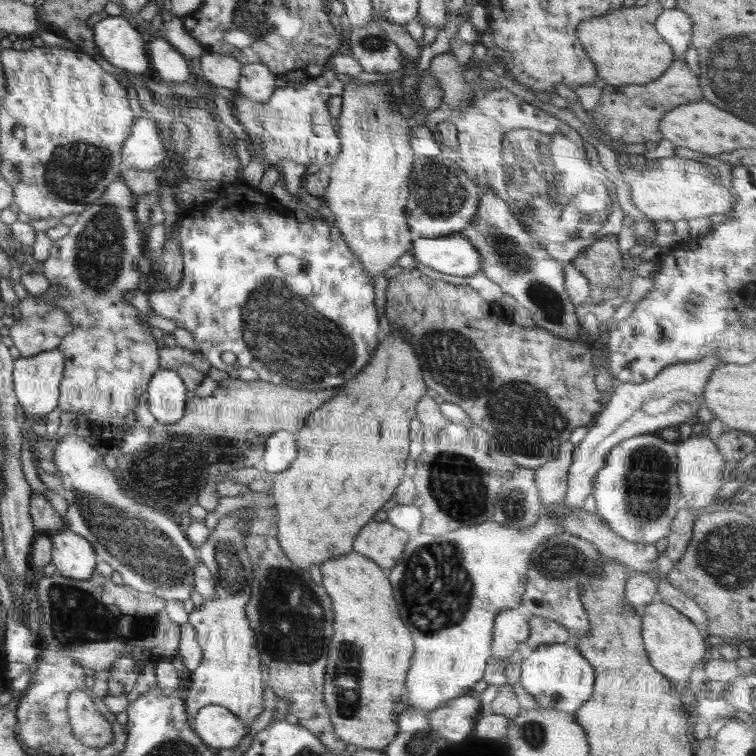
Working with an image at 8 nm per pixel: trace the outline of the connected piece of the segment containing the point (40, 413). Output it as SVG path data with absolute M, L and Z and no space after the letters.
M52 349L30 357L19 357L13 364L14 394L23 408L25 422L31 426L46 422L46 416L57 407L60 398L60 381L64 374L64 354Z

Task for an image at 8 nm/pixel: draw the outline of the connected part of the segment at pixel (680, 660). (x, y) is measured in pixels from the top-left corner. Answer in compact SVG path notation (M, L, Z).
M666 602L650 603L641 609L641 634L650 664L668 678L677 691L685 692L692 670L709 657L706 635L687 616Z

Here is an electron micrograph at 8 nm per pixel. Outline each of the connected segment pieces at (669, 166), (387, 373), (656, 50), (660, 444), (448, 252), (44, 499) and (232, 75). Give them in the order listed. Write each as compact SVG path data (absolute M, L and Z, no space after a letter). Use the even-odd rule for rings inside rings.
M619 158L620 177L630 187L634 206L652 221L656 220L690 220L711 214L724 214L734 208L733 188L716 182L711 175L710 166L688 158L662 158L649 161L646 168L638 171L632 169L622 158Z
M396 328L392 329L390 334L384 338L384 342L380 342L380 346L376 348L376 352L372 354L368 366L358 374L354 376L350 382L346 382L344 386L340 386L340 394L336 394L332 400L324 402L320 408L311 412L306 418L306 426L298 431L295 435L298 447L298 454L292 461L292 466L288 470L275 473L272 475L271 482L271 497L274 502L275 514L277 515L276 529L277 540L285 553L285 556L292 560L292 563L299 567L309 571L311 566L320 566L322 562L326 560L332 560L332 558L338 558L338 556L345 556L350 552L353 552L353 542L356 536L360 533L360 530L374 520L375 514L378 510L381 510L386 502L393 499L396 488L400 485L401 478L404 475L404 469L406 461L409 456L410 446L410 421L417 416L417 404L418 400L424 396L426 392L426 386L424 386L424 380L422 380L422 372L420 372L420 366L418 366L418 360L410 348L410 344L404 340L404 334Z
M647 3L646 6L620 8L600 18L590 18L578 26L578 40L592 63L598 68L598 76L606 85L616 87L644 85L657 80L674 60L672 48L658 34L656 20L663 12L661 4Z
M650 434L627 438L612 448L604 467L594 477L591 494L596 499L597 514L615 534L628 542L655 543L669 534L671 523L683 505L677 481L675 445L675 442L666 442Z
M460 234L414 238L412 254L423 269L430 267L454 276L470 276L480 270L480 254Z
M32 490L29 494L29 516L36 532L48 532L52 535L60 533L60 530L68 530L65 518L54 510L48 496Z
M205 52L200 64L202 74L210 83L236 91L241 78L242 63L228 56Z

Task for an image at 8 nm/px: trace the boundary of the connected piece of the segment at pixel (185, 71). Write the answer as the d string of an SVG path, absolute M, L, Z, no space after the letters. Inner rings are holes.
M165 39L152 40L149 54L148 58L154 65L155 75L159 81L178 86L191 78L186 58Z

